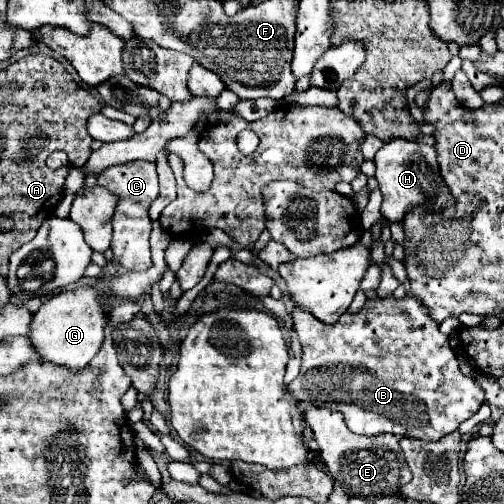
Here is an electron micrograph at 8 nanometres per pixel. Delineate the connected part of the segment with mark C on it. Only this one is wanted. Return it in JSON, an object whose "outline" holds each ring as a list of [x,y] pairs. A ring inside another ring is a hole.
{"outline":[[[133,161],[133,163],[109,167],[109,171],[103,171],[97,177],[97,185],[103,189],[109,189],[117,197],[117,207],[115,207],[115,213],[111,217],[111,225],[113,225],[111,249],[115,255],[115,263],[129,269],[129,271],[149,269],[153,265],[151,247],[149,247],[149,235],[151,235],[149,207],[159,195],[155,163]]]}

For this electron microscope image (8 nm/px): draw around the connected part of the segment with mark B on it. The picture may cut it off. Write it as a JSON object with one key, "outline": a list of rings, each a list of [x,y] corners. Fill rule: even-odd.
{"outline":[[[377,299],[367,301],[359,313],[343,313],[337,323],[325,325],[309,311],[295,307],[295,331],[303,345],[301,373],[287,385],[297,401],[327,407],[345,415],[345,423],[353,433],[379,435],[395,433],[417,439],[441,439],[453,433],[461,421],[469,419],[485,403],[485,391],[473,377],[467,377],[457,367],[457,357],[449,339],[439,331],[439,325],[429,319],[429,313],[417,299]]]}

